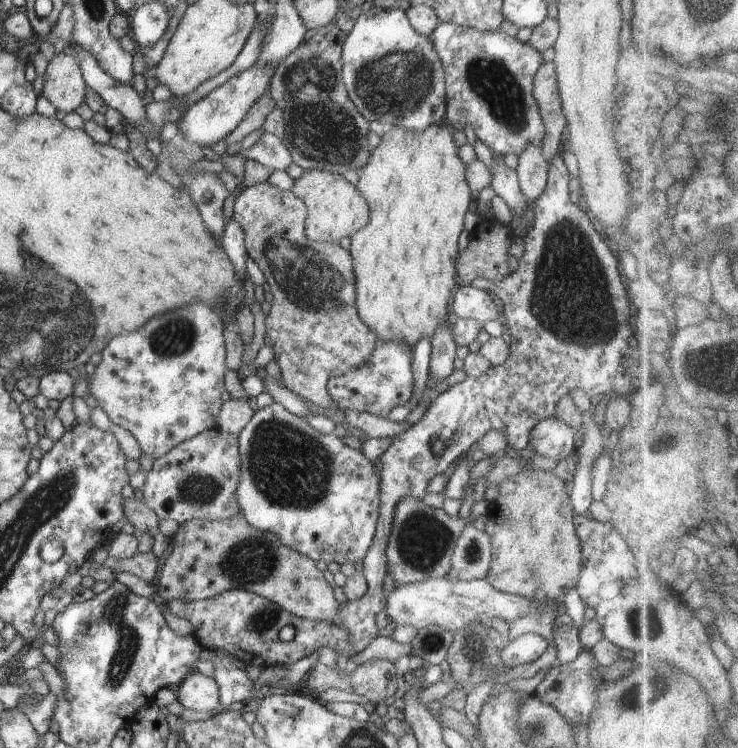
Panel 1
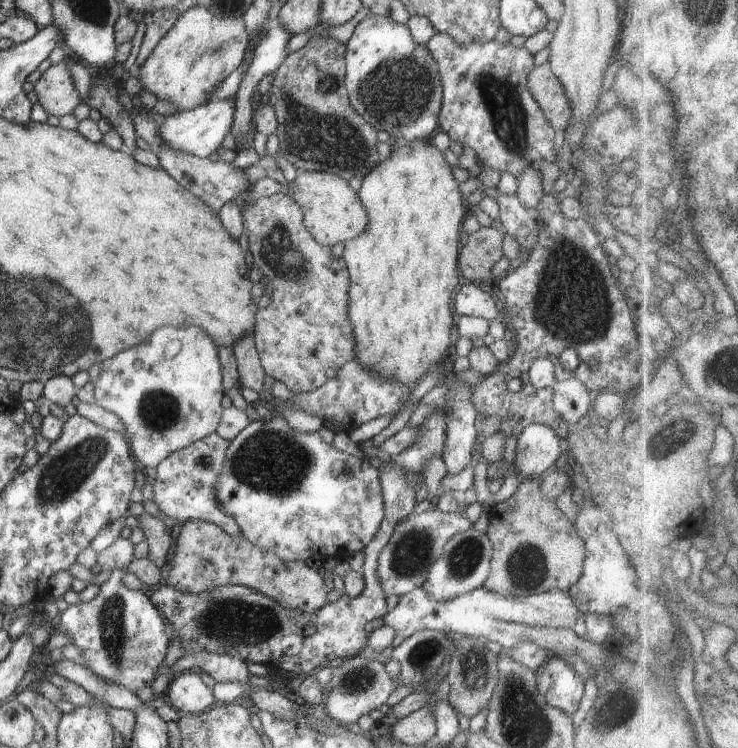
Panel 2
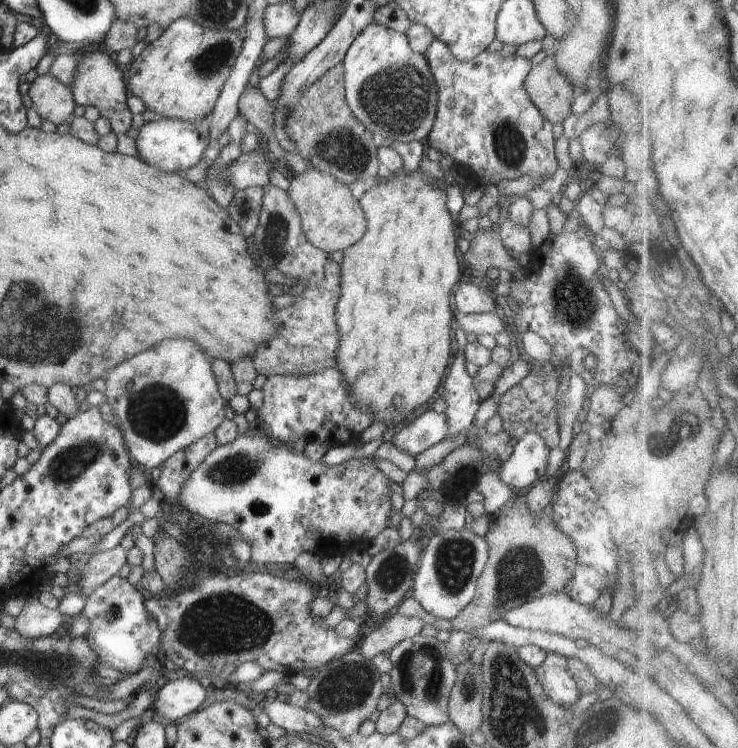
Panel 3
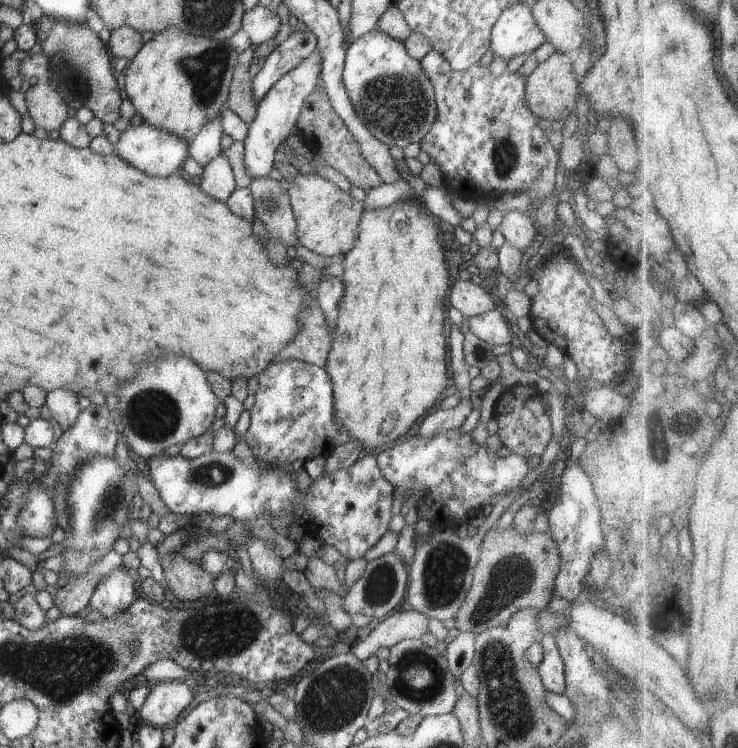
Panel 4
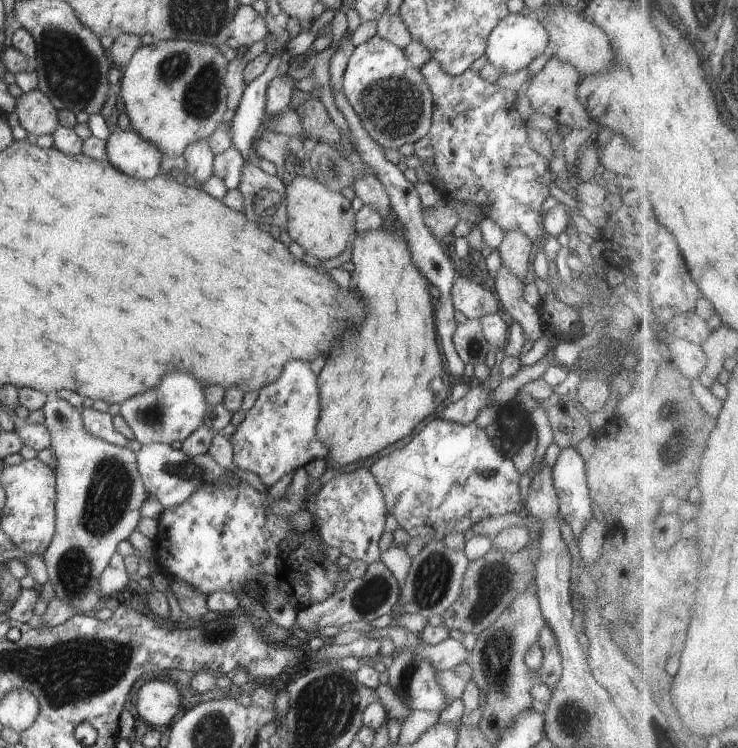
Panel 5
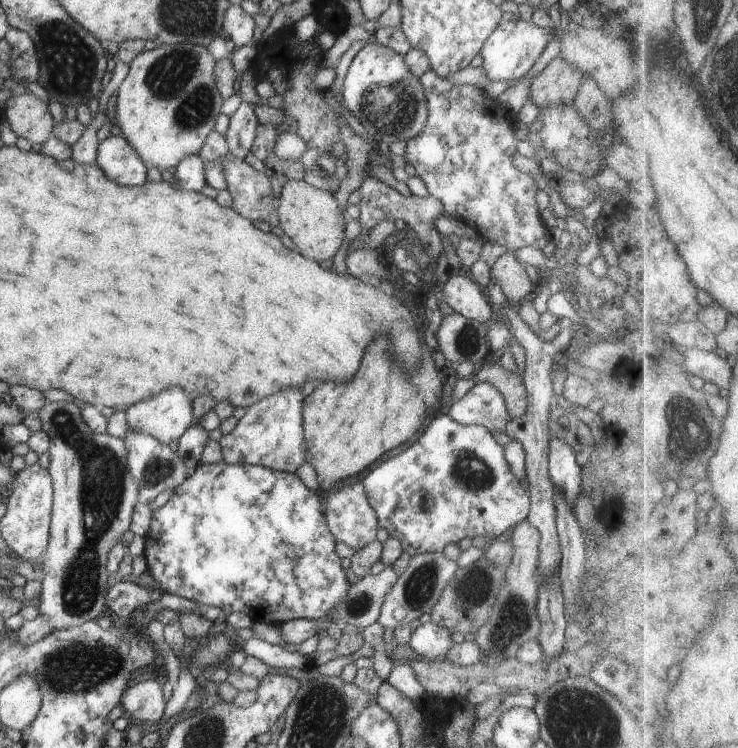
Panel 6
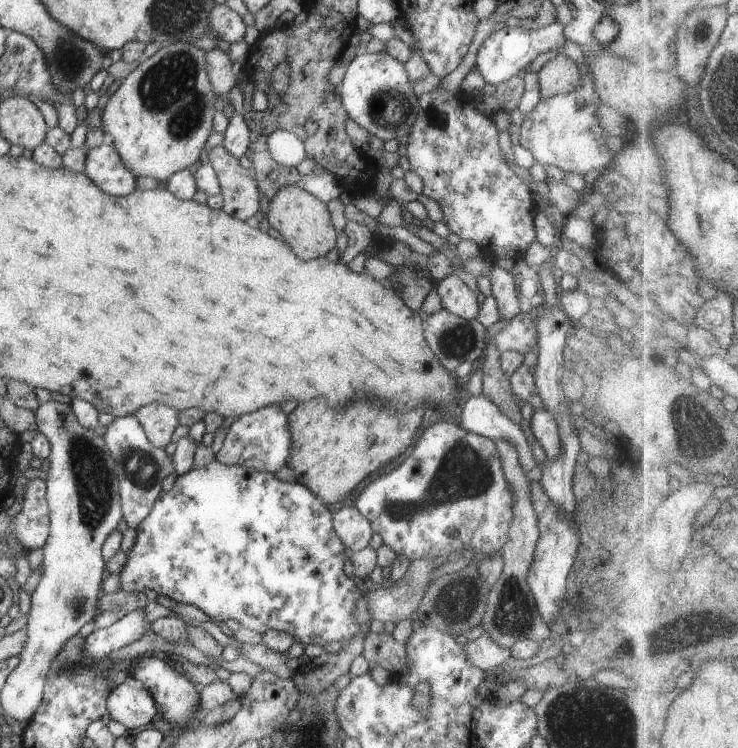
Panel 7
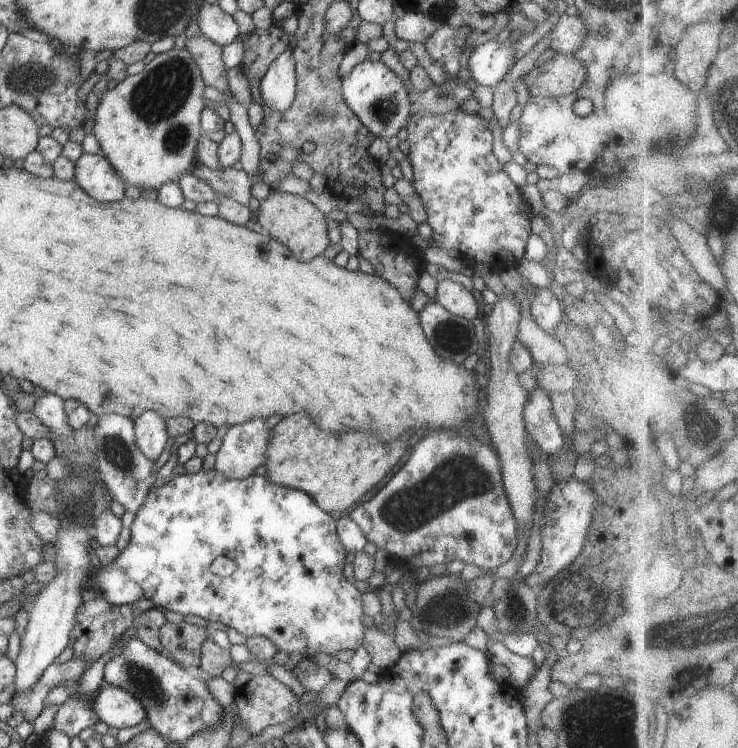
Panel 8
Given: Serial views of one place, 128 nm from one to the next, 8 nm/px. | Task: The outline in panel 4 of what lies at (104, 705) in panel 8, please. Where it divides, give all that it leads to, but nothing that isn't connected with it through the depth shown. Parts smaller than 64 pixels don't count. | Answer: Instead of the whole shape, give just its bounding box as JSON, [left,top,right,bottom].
[138,681,195,728]

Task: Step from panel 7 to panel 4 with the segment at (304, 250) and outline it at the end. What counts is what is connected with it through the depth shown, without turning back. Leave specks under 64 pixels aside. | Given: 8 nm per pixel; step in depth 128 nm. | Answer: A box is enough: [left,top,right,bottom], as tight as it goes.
[286,174,364,257]

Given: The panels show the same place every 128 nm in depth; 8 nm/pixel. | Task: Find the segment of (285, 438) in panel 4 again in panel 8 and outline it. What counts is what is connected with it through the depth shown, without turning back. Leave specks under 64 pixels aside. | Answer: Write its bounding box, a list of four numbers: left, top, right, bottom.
[213,418,271,479]

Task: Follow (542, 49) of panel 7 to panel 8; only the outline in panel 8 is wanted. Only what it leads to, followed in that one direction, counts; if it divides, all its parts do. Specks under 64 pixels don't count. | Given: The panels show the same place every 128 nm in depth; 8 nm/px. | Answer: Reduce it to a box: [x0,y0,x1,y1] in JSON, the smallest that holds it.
[467,12,587,88]

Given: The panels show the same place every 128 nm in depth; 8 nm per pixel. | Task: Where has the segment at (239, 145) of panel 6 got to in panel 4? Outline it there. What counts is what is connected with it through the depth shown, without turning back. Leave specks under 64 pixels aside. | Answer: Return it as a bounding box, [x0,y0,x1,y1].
[252,29,318,103]

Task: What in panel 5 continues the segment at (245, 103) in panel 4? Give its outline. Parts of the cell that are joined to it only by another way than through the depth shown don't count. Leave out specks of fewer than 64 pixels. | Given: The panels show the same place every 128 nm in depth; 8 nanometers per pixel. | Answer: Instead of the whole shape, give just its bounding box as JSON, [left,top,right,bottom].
[224,34,272,111]

